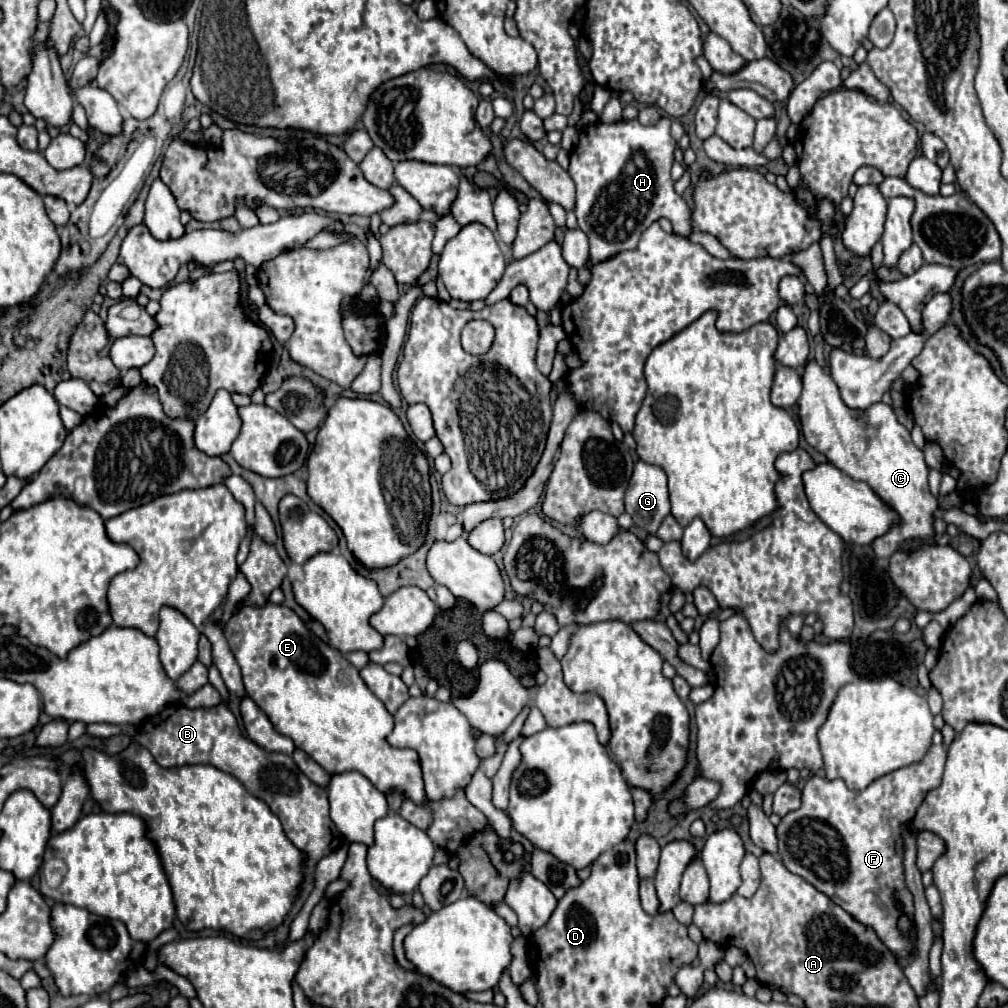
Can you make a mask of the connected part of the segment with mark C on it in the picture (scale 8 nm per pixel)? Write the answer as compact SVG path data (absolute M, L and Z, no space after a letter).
M814 360L806 364L802 382L804 390L798 400L798 414L804 440L818 452L822 452L838 470L846 472L854 480L872 486L872 490L902 516L900 526L874 540L872 548L876 556L888 558L908 538L932 538L932 512L938 508L939 503L928 490L928 466L924 462L922 450L914 446L910 432L898 422L892 406L878 402L862 412L846 408L840 398L838 386L830 378L830 374Z

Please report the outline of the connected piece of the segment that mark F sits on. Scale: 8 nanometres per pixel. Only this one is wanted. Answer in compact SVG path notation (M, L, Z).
M932 744L920 762L898 768L864 790L850 790L842 778L828 780L812 774L802 790L802 806L788 812L776 828L784 866L830 896L858 922L872 926L878 938L900 958L908 958L912 944L896 928L894 898L904 902L906 914L912 916L914 912L912 894L904 884L900 832L904 822L912 822L926 792L942 782L944 762L944 746Z

